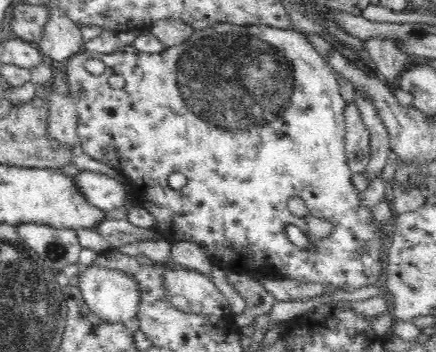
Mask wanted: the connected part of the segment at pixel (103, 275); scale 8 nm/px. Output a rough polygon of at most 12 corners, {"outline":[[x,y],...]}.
{"outline":[[92,265],[79,275],[102,321],[137,317],[139,289],[125,273]]}

